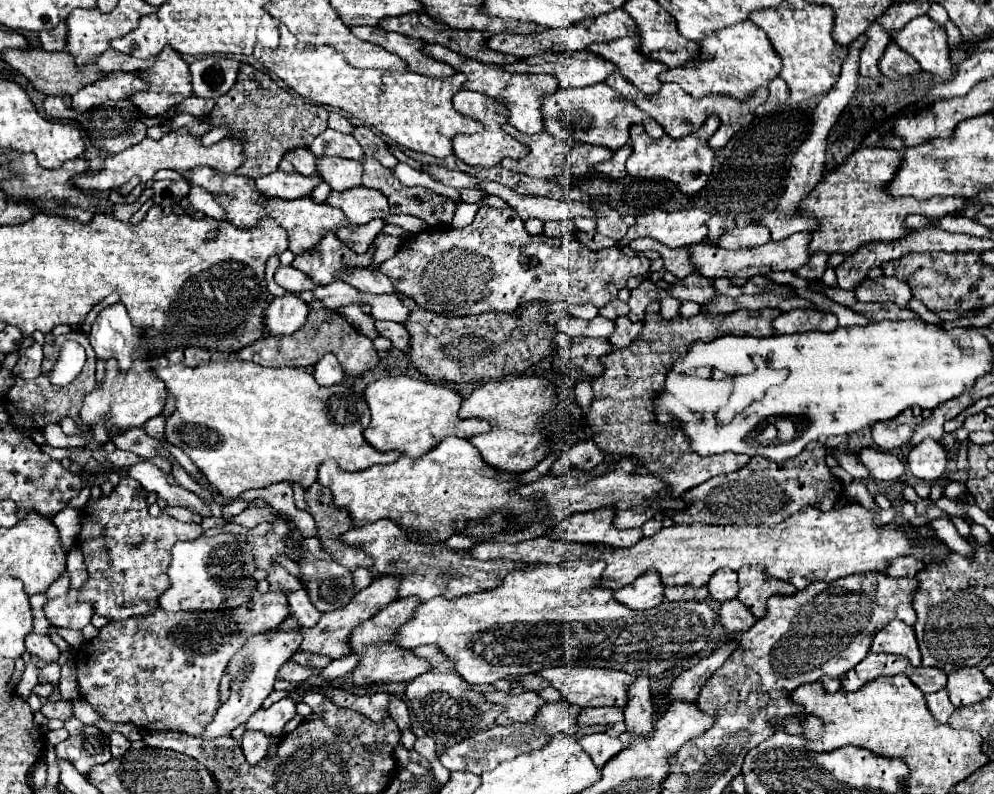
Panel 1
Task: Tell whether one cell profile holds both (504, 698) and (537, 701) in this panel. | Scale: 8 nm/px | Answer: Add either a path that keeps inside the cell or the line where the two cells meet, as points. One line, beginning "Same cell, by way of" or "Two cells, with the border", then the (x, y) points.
Same cell, by way of (521, 699)

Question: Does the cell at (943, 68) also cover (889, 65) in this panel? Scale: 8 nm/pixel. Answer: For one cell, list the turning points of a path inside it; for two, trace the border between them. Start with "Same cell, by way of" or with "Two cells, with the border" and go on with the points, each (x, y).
Two cells, with the border (891, 40), (895, 41), (905, 52), (908, 52), (921, 65), (922, 71)

